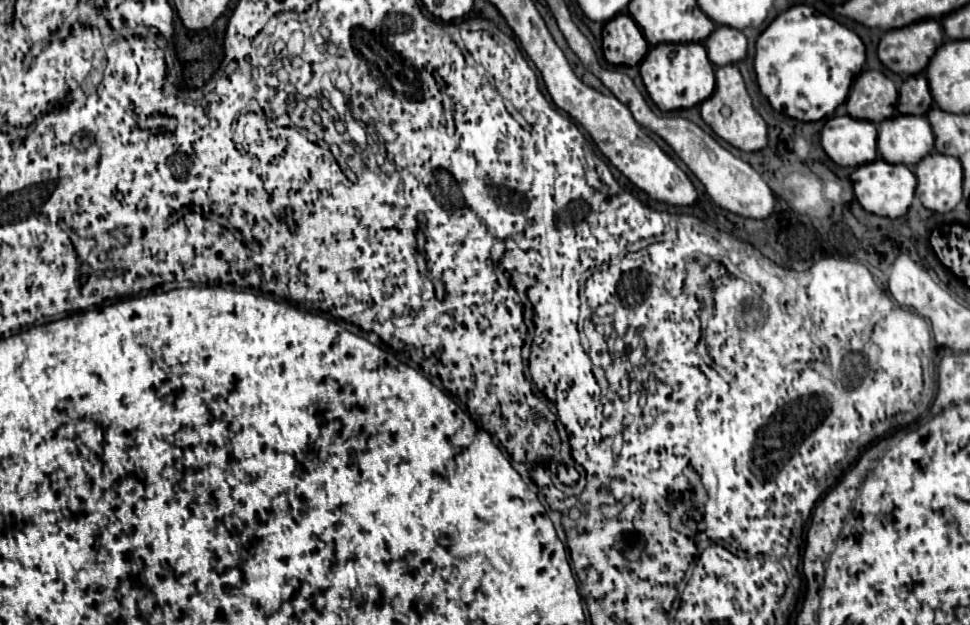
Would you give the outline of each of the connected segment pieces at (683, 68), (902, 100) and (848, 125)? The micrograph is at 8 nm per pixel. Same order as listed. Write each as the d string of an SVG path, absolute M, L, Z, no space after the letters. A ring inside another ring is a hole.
M661 43L641 63L641 77L649 97L661 111L675 111L699 105L715 89L715 69L707 59L703 43Z
M913 75L909 77L899 91L899 101L897 101L897 111L903 115L925 115L929 107L933 105L931 93L927 79L923 75Z
M831 117L823 125L823 149L843 167L857 167L877 159L877 127L869 121Z

